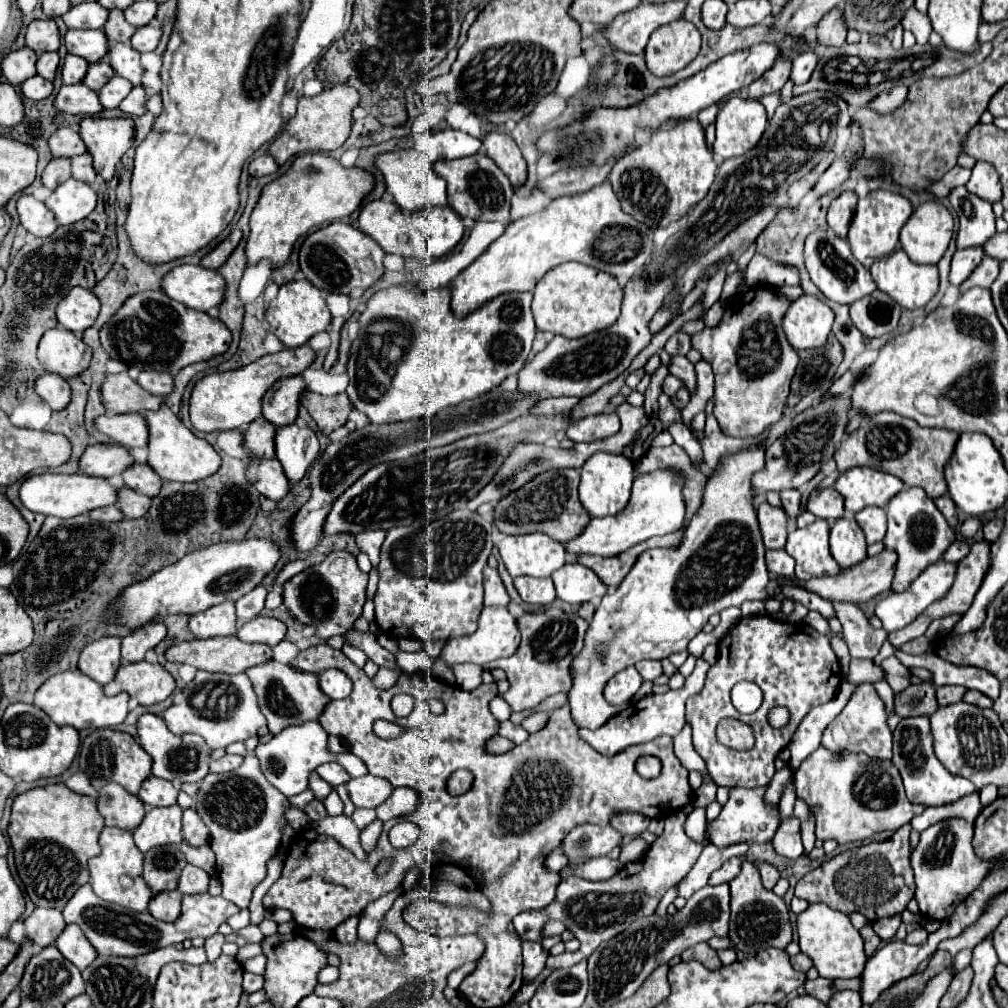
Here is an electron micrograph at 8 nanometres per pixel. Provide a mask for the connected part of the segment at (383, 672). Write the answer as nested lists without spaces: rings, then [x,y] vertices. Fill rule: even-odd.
[[[396,665],[396,669],[380,669],[378,673],[376,673],[376,677],[374,677],[374,685],[376,687],[380,687],[380,689],[388,689],[388,687],[392,687],[394,683],[396,683],[396,679],[402,675],[404,671]]]

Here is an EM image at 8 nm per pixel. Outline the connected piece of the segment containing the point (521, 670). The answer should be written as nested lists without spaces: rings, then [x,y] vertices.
[[[546,611],[546,613],[524,613],[516,619],[518,629],[522,633],[522,643],[518,651],[500,661],[492,661],[492,665],[484,665],[486,671],[500,667],[506,671],[510,689],[505,693],[499,693],[512,711],[532,709],[540,701],[544,701],[548,695],[558,691],[570,691],[572,687],[572,675],[570,675],[570,663],[574,655],[582,649],[582,637],[588,629],[588,621],[584,621],[578,615],[562,613],[562,611]]]

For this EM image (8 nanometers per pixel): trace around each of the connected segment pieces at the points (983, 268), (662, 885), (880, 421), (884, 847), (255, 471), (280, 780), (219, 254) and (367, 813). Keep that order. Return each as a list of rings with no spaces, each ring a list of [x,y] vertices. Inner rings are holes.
[[[984,257],[982,263],[972,271],[972,275],[960,285],[960,293],[966,293],[970,287],[990,287],[992,281],[998,277],[998,259]]]
[[[672,813],[666,817],[664,833],[650,845],[650,851],[636,863],[624,865],[614,877],[604,881],[586,881],[578,877],[570,877],[566,881],[560,881],[556,889],[556,903],[546,905],[544,909],[536,911],[524,911],[514,917],[516,931],[530,941],[540,941],[540,929],[546,921],[562,921],[568,931],[574,933],[574,937],[582,943],[578,953],[562,953],[560,957],[548,957],[546,969],[560,969],[560,967],[572,967],[584,959],[588,959],[600,945],[600,941],[610,941],[634,919],[648,917],[656,911],[660,899],[664,893],[674,887],[682,877],[688,875],[692,865],[696,863],[696,857],[700,857],[702,849],[706,847],[706,841],[696,843],[692,841],[684,831],[684,813]]]
[[[884,411],[876,413],[876,417],[870,417],[866,423],[862,423],[862,427],[852,431],[834,453],[834,461],[840,473],[856,465],[866,465],[900,477],[908,487],[922,487],[930,499],[936,499],[944,495],[948,489],[944,467],[954,453],[956,441],[958,435],[952,431],[920,427],[914,419],[906,419],[902,415]]]
[[[902,825],[886,841],[874,841],[870,845],[854,847],[850,851],[844,851],[844,853],[832,857],[830,861],[822,863],[820,867],[806,873],[796,883],[796,897],[806,899],[810,903],[830,905],[832,909],[838,909],[842,913],[858,911],[870,923],[876,919],[894,915],[898,911],[904,911],[908,901],[914,897],[914,875],[912,875],[912,867],[910,867],[910,845],[908,845],[910,829],[912,829],[910,825]],[[884,861],[888,861],[892,877],[900,881],[896,893],[888,901],[884,901],[884,871],[882,871]]]
[[[278,459],[270,461],[250,461],[248,463],[248,481],[268,499],[280,501],[290,493],[290,481],[284,475],[284,469]]]
[[[304,721],[304,725],[290,725],[288,729],[284,729],[276,737],[272,737],[268,743],[258,745],[254,753],[260,759],[262,773],[266,775],[266,779],[286,797],[302,793],[308,787],[310,771],[314,771],[320,763],[326,763],[332,759],[336,759],[350,773],[350,777],[362,777],[368,773],[364,761],[360,757],[356,757],[354,753],[350,753],[350,751],[330,753],[328,751],[328,733],[324,733],[324,729],[318,721]]]
[[[232,227],[230,235],[222,243],[218,243],[208,255],[204,255],[200,263],[208,269],[218,269],[228,259],[228,255],[234,251],[234,247],[238,245],[240,239],[242,239],[242,231],[238,227]]]
[[[356,809],[352,813],[352,821],[358,825],[358,829],[364,829],[374,819],[376,819],[376,811],[374,809]]]

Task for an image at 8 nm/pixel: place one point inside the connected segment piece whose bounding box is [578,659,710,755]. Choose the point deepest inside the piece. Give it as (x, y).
(655, 715)

